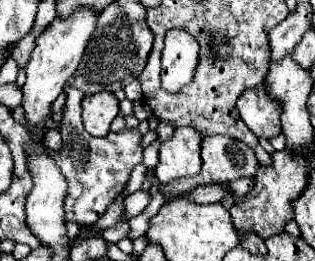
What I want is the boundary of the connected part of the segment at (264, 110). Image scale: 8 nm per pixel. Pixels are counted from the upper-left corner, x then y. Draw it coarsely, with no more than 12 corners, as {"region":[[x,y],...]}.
{"region":[[253,88],[237,112],[257,138],[279,134],[279,106]]}

